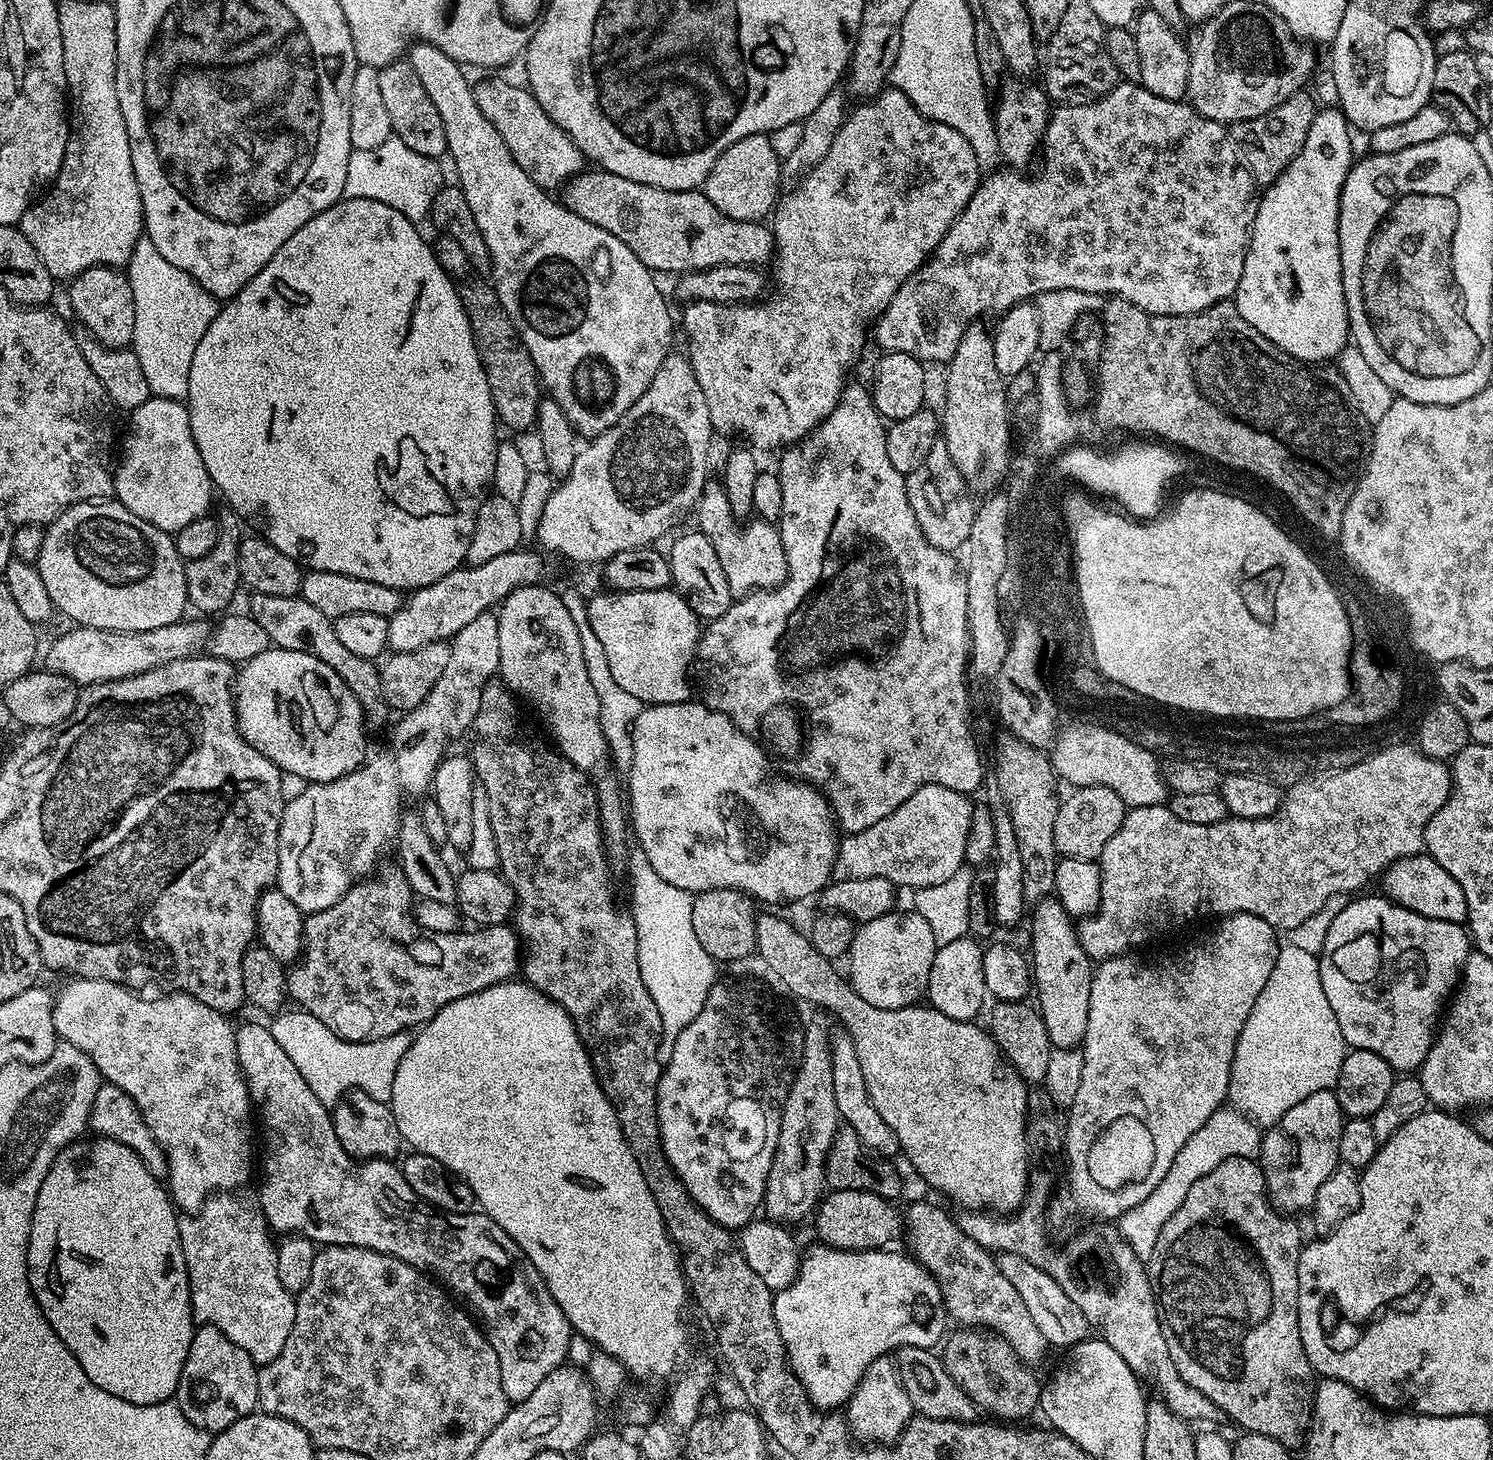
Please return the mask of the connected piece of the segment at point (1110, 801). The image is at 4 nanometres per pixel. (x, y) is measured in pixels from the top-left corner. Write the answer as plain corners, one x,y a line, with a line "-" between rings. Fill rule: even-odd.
1102,786
1093,788
1076,788
1073,796
1066,796
1058,810
1054,822
1055,848
1059,855
1079,860
1099,861
1102,850
1124,821
1126,805
1114,790
1106,790

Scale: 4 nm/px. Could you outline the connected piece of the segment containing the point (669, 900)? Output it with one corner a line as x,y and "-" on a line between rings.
644,851
635,852
630,864
630,911
638,934
638,966
642,970
642,982
646,982
650,998
654,998
654,1006
658,1006
658,1014
662,1014
664,1038
660,1041
660,1055
667,1058
672,1054
678,1034
698,1018
713,984
717,983
718,964
702,950
702,942
698,942
698,934
694,934
693,893
670,886
670,882
654,870

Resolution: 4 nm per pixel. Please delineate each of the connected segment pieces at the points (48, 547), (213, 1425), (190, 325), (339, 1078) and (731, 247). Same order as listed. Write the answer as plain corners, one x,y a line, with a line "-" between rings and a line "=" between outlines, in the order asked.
115,499
71,504
43,529
43,534
42,550
35,566
42,578
42,586
46,586
46,594
50,594
53,609
59,615
61,612
69,616
73,625
115,632
145,632
175,624
185,615
184,608
189,607
185,561
178,554
175,539
138,518
138,514
130,514
130,510
=
213,1324
199,1325
192,1333
174,1402
196,1428
209,1434
226,1430
226,1426
257,1411
260,1402
258,1366
242,1346
234,1346
=
147,238
140,239
134,246
126,265
126,275
134,294
134,338
130,347
138,358
138,366
142,366
142,374
146,374
146,386
150,386
152,396
187,401
190,362
194,362
194,350
198,350
202,334
206,334
206,330
210,330
210,322
214,322
218,301
205,288
198,286
198,282
190,278
186,270
178,270
174,262
166,262
166,258
158,254
158,246
=
303,1010
286,1011
281,1011
275,1017
277,1020
271,1021
272,1033
278,1041
278,1046
282,1046
282,1050
286,1050
286,1054
292,1059
294,1066
298,1066
298,1074
302,1074
302,1078
306,1078
306,1086
310,1086
310,1090
314,1090
314,1094
318,1094
318,1102
322,1102
331,1110
353,1090
370,1094
370,1098
383,1104
391,1101
394,1078
398,1074
398,1062
402,1062
406,1050
410,1050
412,1045
413,1033
411,1031
399,1032
390,1038
371,1040
365,1044
355,1044
349,1040
343,1040
338,1034
334,1034
334,1030
322,1026
322,1022
318,1022
318,1018
314,1018
314,1014
=
581,170
563,185
562,203
565,208
569,208
574,214
578,214
578,218
586,218
586,222
594,222
594,226
602,226
602,230
606,230
606,234
614,234
614,238
618,238
618,242
622,242
626,246
630,246
630,250
634,255
652,269
653,273
672,272
671,274
679,274
682,272
693,272
694,270
706,270
710,266
722,266
723,264
746,264
749,266
764,266
764,263
773,259
776,250
776,238
772,235
771,227
767,223
757,222
755,220
735,220
726,214
722,214
722,210
718,210
718,206
714,206
714,202
710,202
710,198
706,198
703,191
693,190
691,192
683,192
682,190
666,190
658,186
646,186
642,182
630,182
630,178
618,178
618,174
610,174
603,170

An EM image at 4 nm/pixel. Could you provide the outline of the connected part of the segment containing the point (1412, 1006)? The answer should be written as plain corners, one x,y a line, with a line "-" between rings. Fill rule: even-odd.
1377,894
1377,896
1364,896
1364,897
1363,897
1363,896
1364,896
1364,895
1361,895
1361,896
1360,896
1360,897
1359,897
1359,898
1356,898
1356,899
1360,899
1360,898
1361,898
1361,900
1356,900
1356,901
1354,901
1354,902
1353,902
1353,904
1348,904
1348,905
1346,905
1346,906
1345,906
1345,908
1344,908
1344,909
1342,909
1342,910
1341,910
1341,912
1340,912
1340,913
1338,913
1338,914
1337,914
1337,916
1336,916
1336,917
1334,917
1334,918
1333,918
1333,920
1332,920
1332,925
1330,925
1330,926
1329,926
1329,928
1328,928
1328,933
1326,933
1326,934
1325,934
1325,936
1324,936
1324,949
1322,949
1322,950
1321,950
1321,949
1319,949
1319,952
1318,952
1318,959
1319,959
1319,962
1320,962
1320,977
1321,977
1321,978
1322,978
1322,990
1326,990
1326,1002
1330,1002
1330,1010
1334,1010
1334,1018
1338,1018
1338,1026
1342,1026
1342,1034
1343,1034
1343,1035
1344,1035
1344,1043
1345,1043
1345,1045
1347,1045
1347,1047
1348,1047
1348,1048
1349,1048
1349,1049
1354,1049
1354,1048
1361,1048
1361,1049
1362,1049
1362,1050
1370,1050
1370,1051
1371,1051
1371,1052
1373,1052
1373,1053
1374,1053
1374,1054
1378,1054
1378,1055
1379,1055
1379,1056
1381,1056
1381,1057
1382,1057
1382,1058
1386,1058
1386,1062
1387,1062
1387,1063
1388,1063
1388,1065
1390,1065
1390,1067
1392,1067
1392,1070
1393,1070
1393,1073
1396,1073
1396,1074
1412,1074
1412,1073
1415,1073
1415,1072
1416,1072
1416,1071
1417,1071
1417,1070
1418,1070
1418,1069
1419,1069
1419,1068
1421,1068
1421,1066
1423,1066
1423,1064
1424,1064
1424,1060
1425,1060
1425,1058
1426,1058
1426,1057
1428,1057
1428,1051
1430,1051
1430,1050
1431,1050
1431,1048
1432,1048
1432,1041
1433,1041
1433,1039
1434,1039
1434,1037
1435,1037
1435,1035
1436,1035
1436,1033
1437,1033
1437,1031
1438,1031
1438,1025
1439,1025
1439,1024
1440,1024
1440,1023
1441,1023
1441,1020
1442,1020
1442,1009
1443,1009
1443,1008
1444,1008
1444,1007
1445,1007
1445,1005
1447,1005
1447,1004
1448,1004
1448,1003
1449,1003
1449,1000
1450,1000
1450,997
1451,997
1451,996
1452,996
1452,995
1453,995
1453,993
1455,993
1455,991
1456,991
1456,989
1457,989
1457,987
1458,987
1458,985
1459,985
1459,982
1460,982
1460,978
1461,978
1461,976
1463,976
1463,975
1464,975
1464,963
1465,963
1465,962
1466,962
1466,958
1467,958
1467,957
1468,957
1468,953
1469,953
1469,951
1470,951
1470,936
1469,936
1469,933
1468,933
1468,932
1467,932
1467,931
1465,931
1465,929
1464,929
1464,928
1463,928
1463,927
1461,927
1461,925
1459,925
1459,924
1452,924
1452,923
1451,923
1451,922
1449,922
1449,921
1448,921
1448,920
1435,920
1435,919
1434,919
1434,918
1426,918
1426,917
1425,917
1425,916
1423,916
1423,915
1422,915
1422,914
1418,914
1418,913
1417,913
1417,912
1411,912
1411,911
1410,911
1410,910
1406,910
1406,909
1405,909
1405,908
1404,908
1404,907
1402,907
1402,906
1401,906
1401,904
1393,904
1393,903
1392,903
1392,901
1391,901
1391,900
1389,900
1389,899
1387,899
1387,898
1385,898
1385,897
1384,897
1384,896
1383,896
1383,895
1380,895
1380,894

